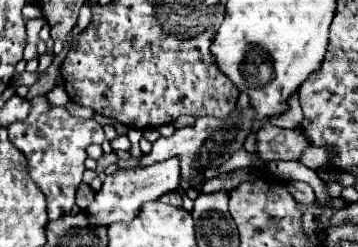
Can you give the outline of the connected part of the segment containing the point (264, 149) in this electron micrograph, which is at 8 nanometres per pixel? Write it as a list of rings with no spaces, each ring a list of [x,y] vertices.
[[[263,124],[257,134],[257,154],[265,160],[301,160],[303,150],[311,142],[303,136],[303,130],[285,130],[273,124]]]

